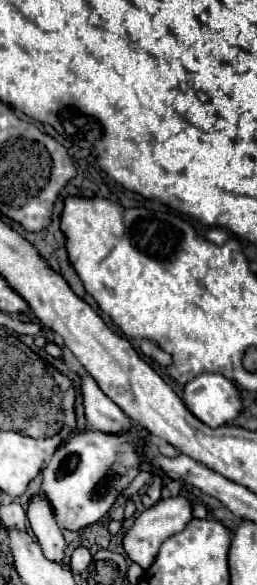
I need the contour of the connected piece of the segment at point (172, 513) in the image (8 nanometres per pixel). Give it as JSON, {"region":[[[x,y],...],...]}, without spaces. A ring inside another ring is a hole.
{"region":[[[183,496],[167,498],[167,500],[157,502],[155,506],[143,510],[141,514],[137,514],[133,526],[125,532],[125,536],[123,536],[123,550],[125,550],[125,554],[127,554],[133,562],[137,562],[141,568],[149,568],[151,562],[155,560],[157,552],[159,552],[161,542],[163,542],[165,538],[181,532],[191,518],[193,518],[193,516],[191,516],[189,500],[183,498]]]}

